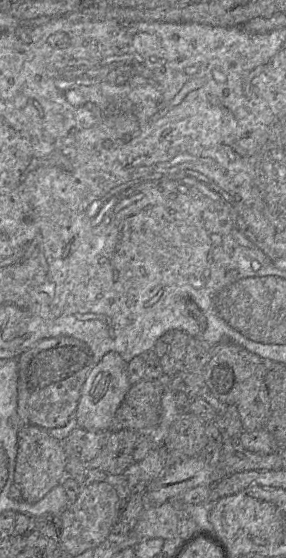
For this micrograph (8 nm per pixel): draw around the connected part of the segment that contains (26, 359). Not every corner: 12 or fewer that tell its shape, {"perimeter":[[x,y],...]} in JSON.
{"perimeter":[[42,339],[18,358],[22,425],[75,414],[94,366],[87,343]]}

